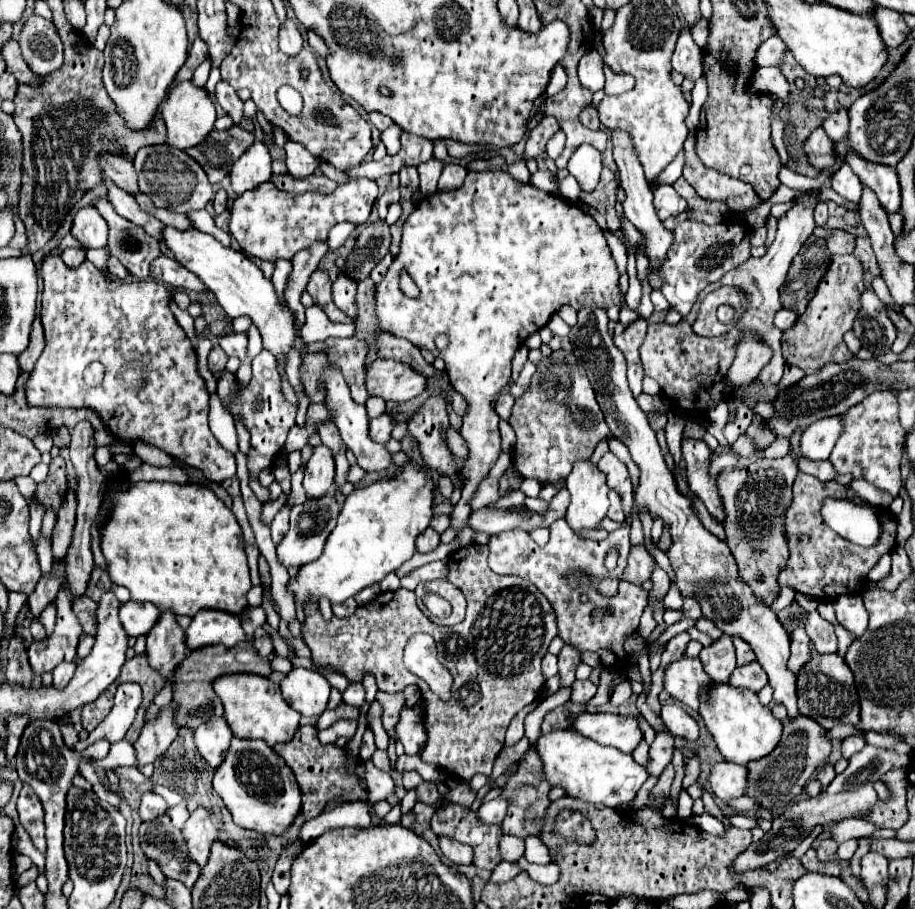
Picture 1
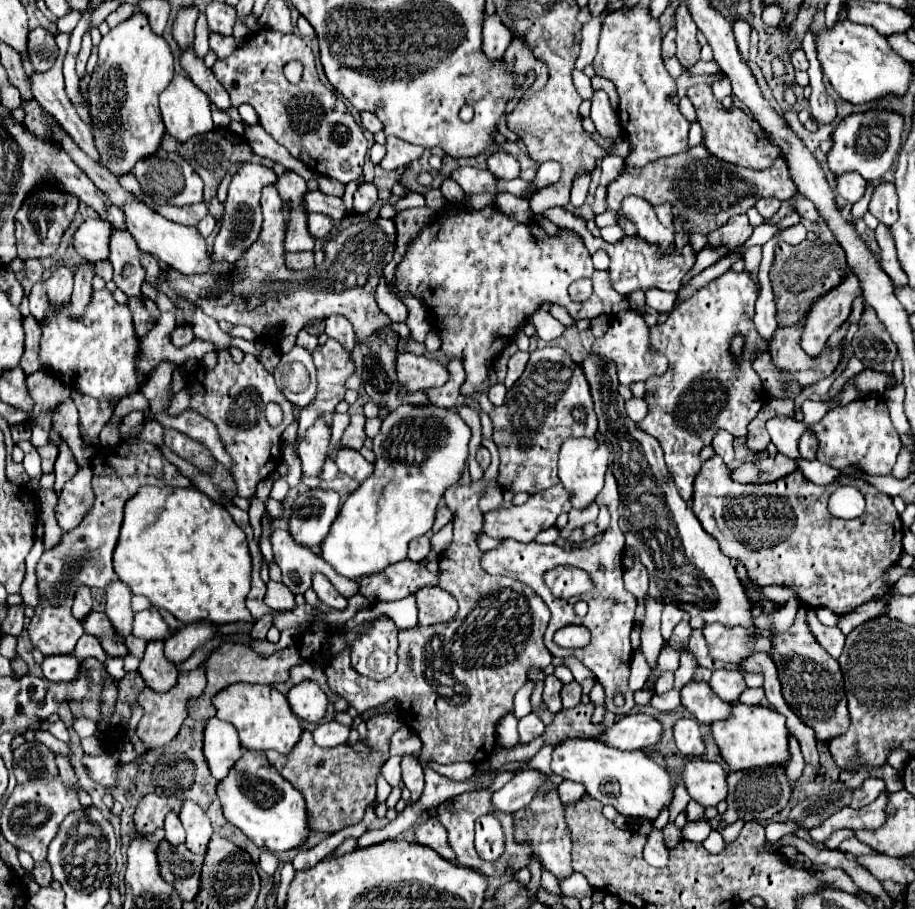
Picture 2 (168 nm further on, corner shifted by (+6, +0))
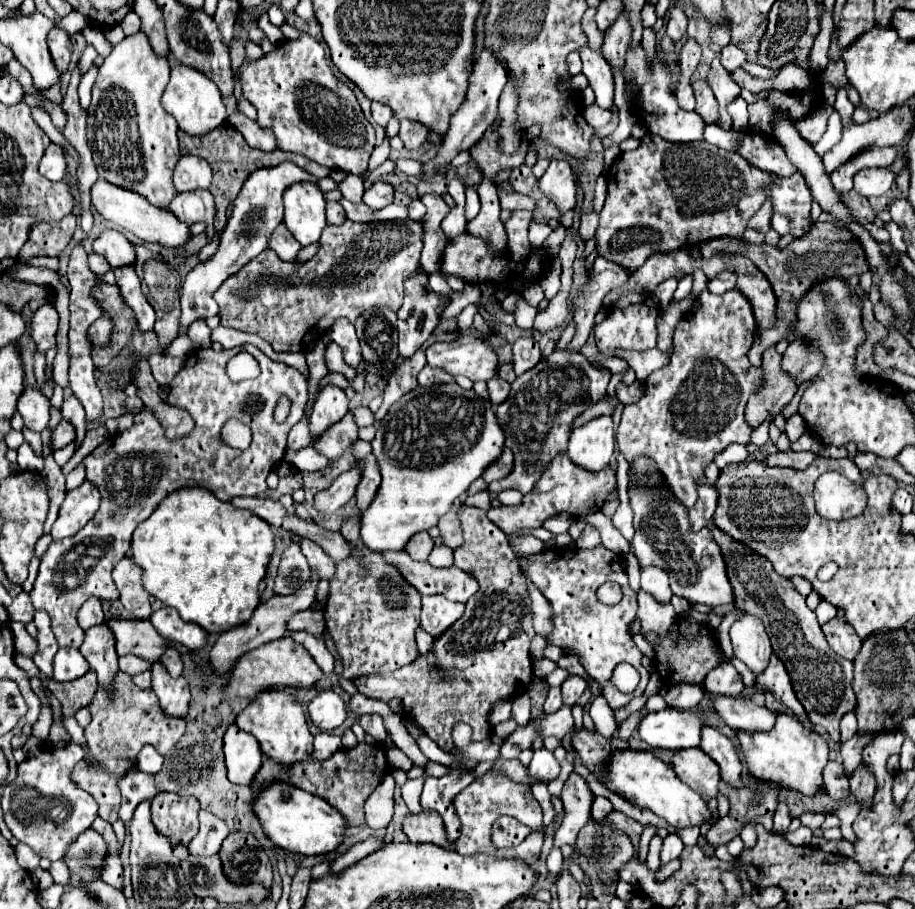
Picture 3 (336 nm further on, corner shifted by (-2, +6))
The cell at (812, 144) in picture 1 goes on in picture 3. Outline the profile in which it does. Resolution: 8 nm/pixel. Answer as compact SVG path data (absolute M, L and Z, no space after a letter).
M646 134L636 150L624 152L624 156L620 154L614 160L606 176L608 196L600 212L600 226L596 232L600 256L612 258L612 262L620 262L622 266L628 266L628 270L638 270L654 252L692 248L704 240L720 236L742 236L748 220L764 204L770 184L774 184L778 178L780 176L776 174L754 168L738 152L718 148L710 142L702 140L690 144L674 144L656 138L656 134Z

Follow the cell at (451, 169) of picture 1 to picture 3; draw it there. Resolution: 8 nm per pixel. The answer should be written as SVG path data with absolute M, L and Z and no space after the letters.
M466 188L466 220L472 220L480 210L480 198L474 188Z

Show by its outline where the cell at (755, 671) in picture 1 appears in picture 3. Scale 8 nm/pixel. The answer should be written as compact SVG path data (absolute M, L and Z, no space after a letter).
M722 662L706 674L704 688L712 696L740 696L744 692L744 682L730 662Z

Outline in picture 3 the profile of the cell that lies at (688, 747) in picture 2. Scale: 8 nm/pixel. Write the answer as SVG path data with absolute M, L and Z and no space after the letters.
M702 726L700 730L700 748L712 758L716 760L716 764L720 766L720 774L722 780L726 780L732 786L742 786L740 774L742 774L742 764L738 758L738 750L736 746L718 730L710 728L710 726Z

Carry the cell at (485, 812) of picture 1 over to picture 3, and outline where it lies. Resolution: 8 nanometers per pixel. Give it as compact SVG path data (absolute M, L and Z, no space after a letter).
M546 748L534 752L532 762L528 766L528 776L536 778L538 782L550 782L558 776L558 772L560 772L560 764L552 756L552 752L548 752Z

